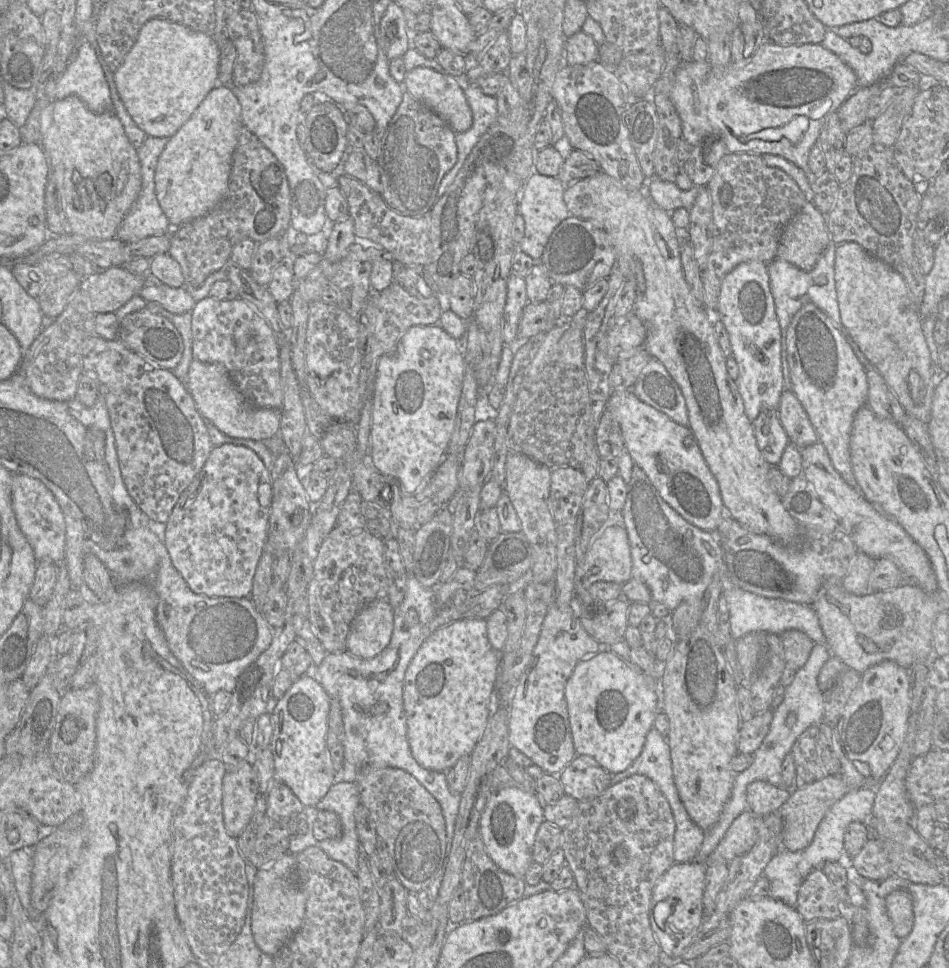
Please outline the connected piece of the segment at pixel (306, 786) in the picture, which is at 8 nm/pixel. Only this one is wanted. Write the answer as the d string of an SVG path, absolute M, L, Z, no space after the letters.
M305 674L287 690L281 699L273 702L270 709L272 738L269 748L274 759L275 778L288 786L305 808L315 807L334 783L335 770L327 747L330 699L313 675Z

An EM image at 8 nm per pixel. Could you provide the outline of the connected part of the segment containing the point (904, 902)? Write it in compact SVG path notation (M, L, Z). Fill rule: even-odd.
M895 890L886 897L886 908L896 936L903 940L911 932L914 924L913 903L906 890Z

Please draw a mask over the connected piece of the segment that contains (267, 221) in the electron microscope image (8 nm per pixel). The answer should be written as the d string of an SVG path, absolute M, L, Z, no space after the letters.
M245 126L241 127L232 157L232 168L227 193L209 214L174 227L181 240L189 266L191 283L200 287L209 275L231 263L233 247L243 239L261 243L283 235L290 226L290 188L282 164L263 143Z

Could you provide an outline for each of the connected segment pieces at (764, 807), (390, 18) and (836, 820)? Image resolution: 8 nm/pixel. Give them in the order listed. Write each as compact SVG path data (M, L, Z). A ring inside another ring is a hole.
M756 780L747 786L748 810L755 816L777 812L791 793L792 789L778 788L766 781Z
M390 2L380 21L381 48L389 61L402 58L411 46L403 9Z
M875 788L851 790L828 810L808 847L801 851L780 850L768 862L762 874L770 882L768 896L796 908L798 891L806 876L816 868L822 869L822 865L827 861L839 862L844 860L846 852L844 836L847 827L851 822L868 822L870 820L875 798Z

